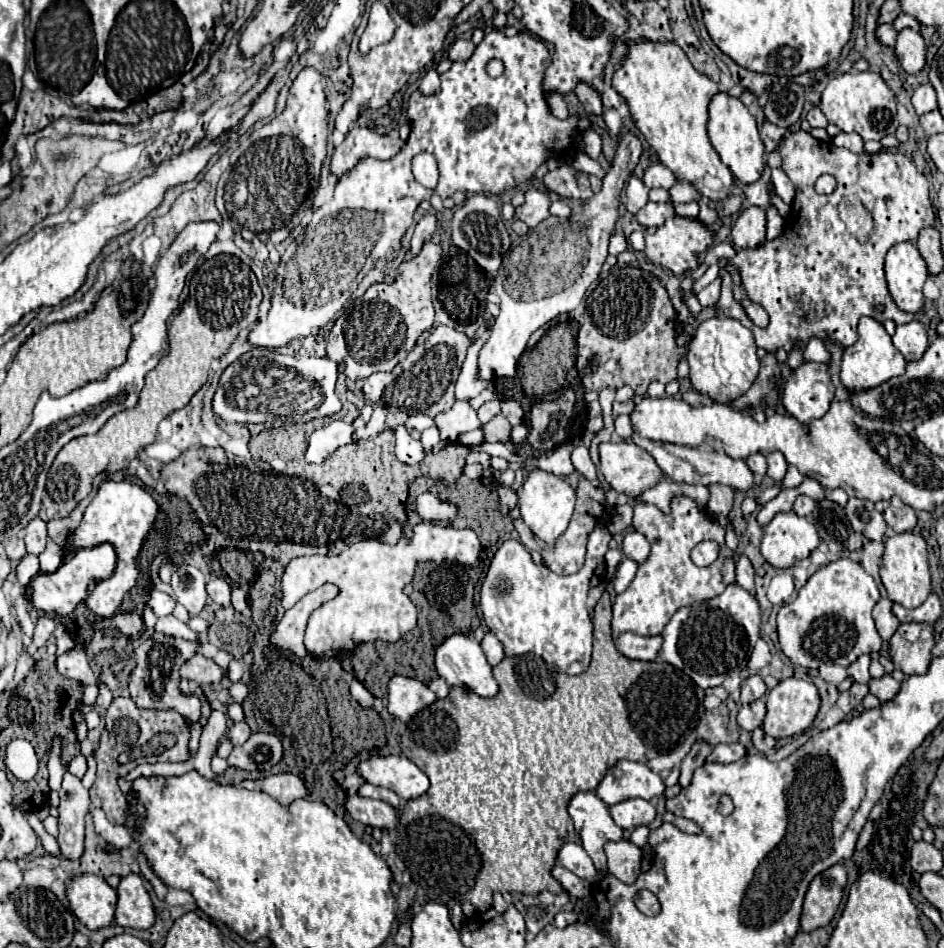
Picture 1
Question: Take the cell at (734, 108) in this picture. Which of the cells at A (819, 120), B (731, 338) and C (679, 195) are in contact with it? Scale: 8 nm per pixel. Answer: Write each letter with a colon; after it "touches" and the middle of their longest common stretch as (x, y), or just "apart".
A: apart
B: apart
C: apart

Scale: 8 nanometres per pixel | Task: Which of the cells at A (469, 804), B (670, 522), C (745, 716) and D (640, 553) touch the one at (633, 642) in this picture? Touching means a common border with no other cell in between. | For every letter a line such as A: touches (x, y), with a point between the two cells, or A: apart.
A: touches (631, 657)
B: touches (637, 634)
C: apart
D: apart

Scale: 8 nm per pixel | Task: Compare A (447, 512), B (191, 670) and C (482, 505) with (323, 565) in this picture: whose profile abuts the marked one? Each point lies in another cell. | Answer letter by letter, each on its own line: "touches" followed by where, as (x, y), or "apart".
A: touches (432, 522)
B: apart
C: touches (470, 529)

